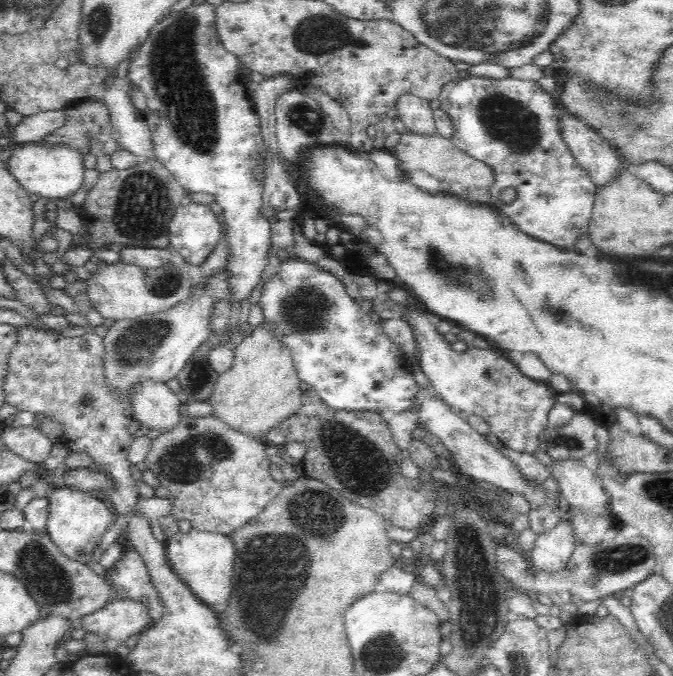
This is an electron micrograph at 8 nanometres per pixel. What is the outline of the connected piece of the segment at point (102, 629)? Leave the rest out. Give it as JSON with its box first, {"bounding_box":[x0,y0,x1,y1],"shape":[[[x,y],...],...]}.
{"bounding_box":[81,599,148,644],"shape":[[[130,599],[109,602],[81,620],[85,634],[97,634],[104,642],[118,640],[126,644],[148,629],[148,622],[148,606]]]}

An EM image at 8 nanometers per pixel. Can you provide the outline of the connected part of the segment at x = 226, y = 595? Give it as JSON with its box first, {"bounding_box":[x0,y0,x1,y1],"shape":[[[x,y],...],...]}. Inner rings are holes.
{"bounding_box":[166,527,236,612],"shape":[[[192,527],[188,532],[178,532],[166,540],[168,564],[178,578],[196,595],[202,603],[224,612],[232,592],[232,572],[234,570],[236,547],[229,535],[199,531]]]}

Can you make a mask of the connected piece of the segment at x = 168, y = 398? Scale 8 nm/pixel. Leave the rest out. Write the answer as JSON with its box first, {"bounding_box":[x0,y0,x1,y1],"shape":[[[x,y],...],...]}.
{"bounding_box":[131,379,183,432],"shape":[[[146,379],[133,386],[131,407],[142,427],[170,432],[181,421],[183,405],[165,382]]]}

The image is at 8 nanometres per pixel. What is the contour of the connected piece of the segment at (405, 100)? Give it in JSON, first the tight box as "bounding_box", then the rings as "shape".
{"bounding_box":[394,93,438,135],"shape":[[[410,93],[403,94],[396,101],[394,113],[412,133],[438,135],[429,101]]]}

